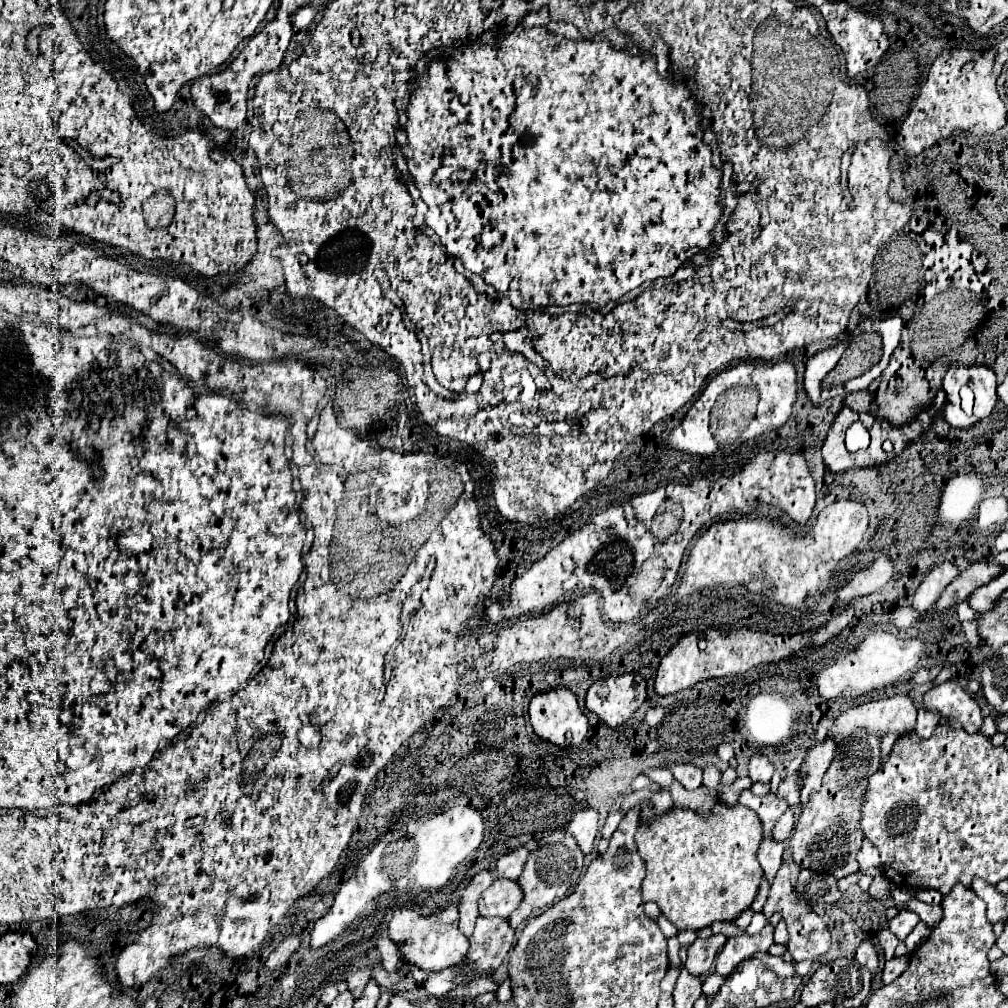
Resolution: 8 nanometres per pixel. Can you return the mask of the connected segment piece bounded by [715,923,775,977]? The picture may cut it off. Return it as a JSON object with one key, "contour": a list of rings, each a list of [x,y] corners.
{"contour":[[[767,923],[763,927],[763,931],[757,933],[757,935],[743,933],[739,937],[731,937],[723,945],[723,949],[721,949],[721,953],[719,953],[717,961],[715,961],[715,971],[719,975],[727,977],[743,959],[751,957],[757,951],[767,951],[771,947],[771,943],[773,943],[773,931],[775,931],[775,927]]]}

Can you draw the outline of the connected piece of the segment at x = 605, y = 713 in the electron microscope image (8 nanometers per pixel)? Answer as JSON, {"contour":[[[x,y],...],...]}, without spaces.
{"contour":[[[637,673],[597,679],[587,691],[587,709],[609,727],[623,725],[647,697],[647,681]]]}

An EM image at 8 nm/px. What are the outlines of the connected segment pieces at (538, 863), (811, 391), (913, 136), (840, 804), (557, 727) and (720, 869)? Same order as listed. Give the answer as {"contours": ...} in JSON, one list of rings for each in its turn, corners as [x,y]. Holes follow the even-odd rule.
{"contours":[[[[553,831],[553,835],[545,835],[545,839],[537,843],[537,847],[527,847],[527,851],[529,851],[529,859],[517,881],[523,891],[523,901],[517,907],[517,911],[513,911],[513,915],[509,915],[507,919],[513,929],[517,929],[523,921],[539,915],[559,899],[567,897],[569,889],[583,875],[583,853],[577,847],[575,839],[567,835],[567,831]]],[[[841,341],[835,347],[829,347],[825,351],[819,351],[807,361],[807,371],[805,371],[805,391],[809,401],[813,405],[823,403],[827,397],[839,395],[845,389],[843,387],[823,387],[823,379],[835,369],[837,361],[841,359],[843,351],[849,346],[848,341]]],[[[943,49],[939,53],[935,63],[931,65],[921,95],[913,103],[897,135],[897,143],[909,155],[919,155],[923,149],[935,145],[941,137],[949,137],[953,133],[993,135],[995,131],[1005,127],[1007,109],[995,87],[997,73],[993,71],[993,65],[997,63],[989,57],[979,55],[979,51],[971,49]]],[[[857,729],[849,739],[837,743],[837,755],[833,757],[833,763],[829,765],[823,777],[821,789],[813,793],[809,803],[801,809],[799,823],[795,825],[787,841],[793,861],[799,867],[817,873],[829,873],[835,875],[837,879],[859,871],[857,851],[861,849],[865,837],[863,831],[859,829],[859,819],[855,815],[861,815],[865,787],[869,783],[869,777],[877,773],[879,767],[881,767],[881,737],[865,733],[865,729]],[[839,761],[847,761],[849,765],[839,767]]],[[[567,687],[533,695],[529,715],[535,733],[555,745],[565,747],[565,735],[569,731],[573,745],[579,745],[587,735],[587,715],[579,709],[577,697]]],[[[721,799],[705,815],[699,815],[691,809],[673,807],[665,815],[651,817],[651,803],[641,803],[641,815],[649,825],[643,825],[635,835],[635,843],[641,859],[647,865],[647,875],[643,879],[643,899],[655,901],[661,913],[679,929],[705,929],[715,921],[733,921],[745,909],[751,907],[757,889],[763,879],[761,865],[757,863],[757,851],[763,839],[761,819],[755,811],[743,805],[727,805]]]]}

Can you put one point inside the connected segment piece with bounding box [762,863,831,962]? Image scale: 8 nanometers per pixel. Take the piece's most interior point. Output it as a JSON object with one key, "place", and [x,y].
{"place":[809,937]}

